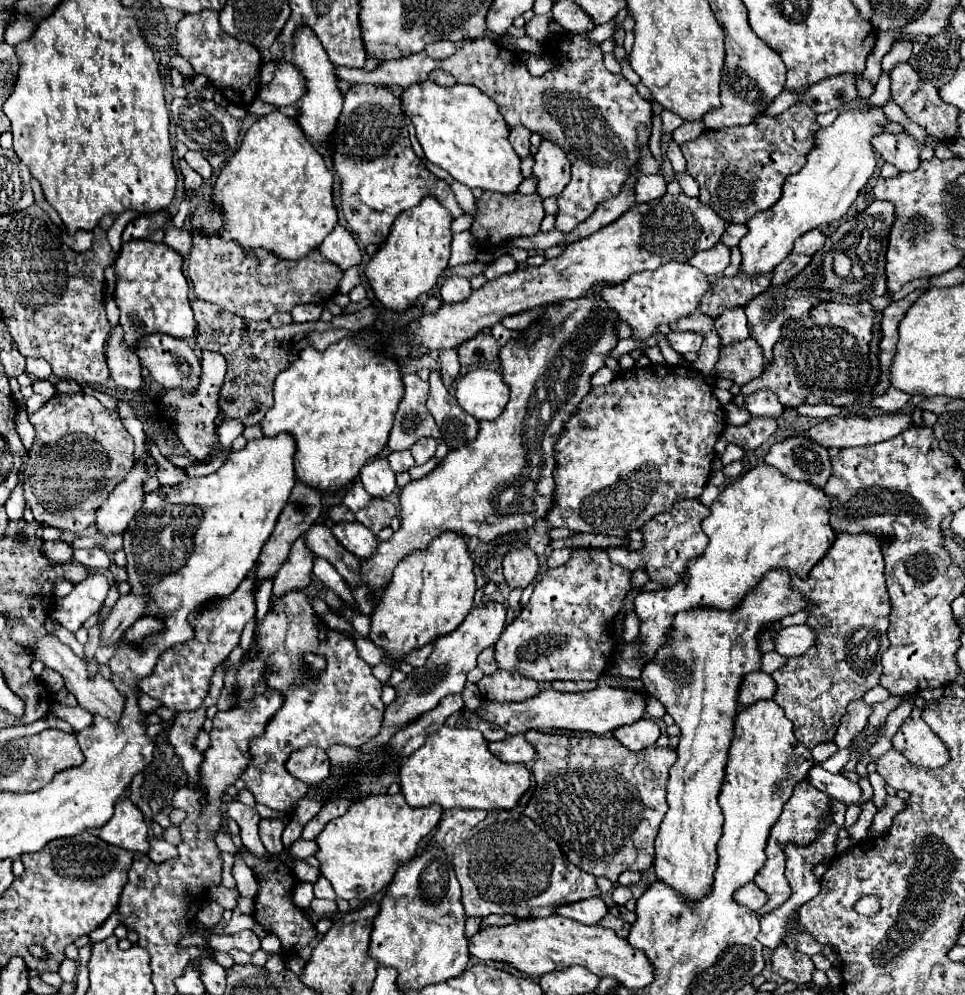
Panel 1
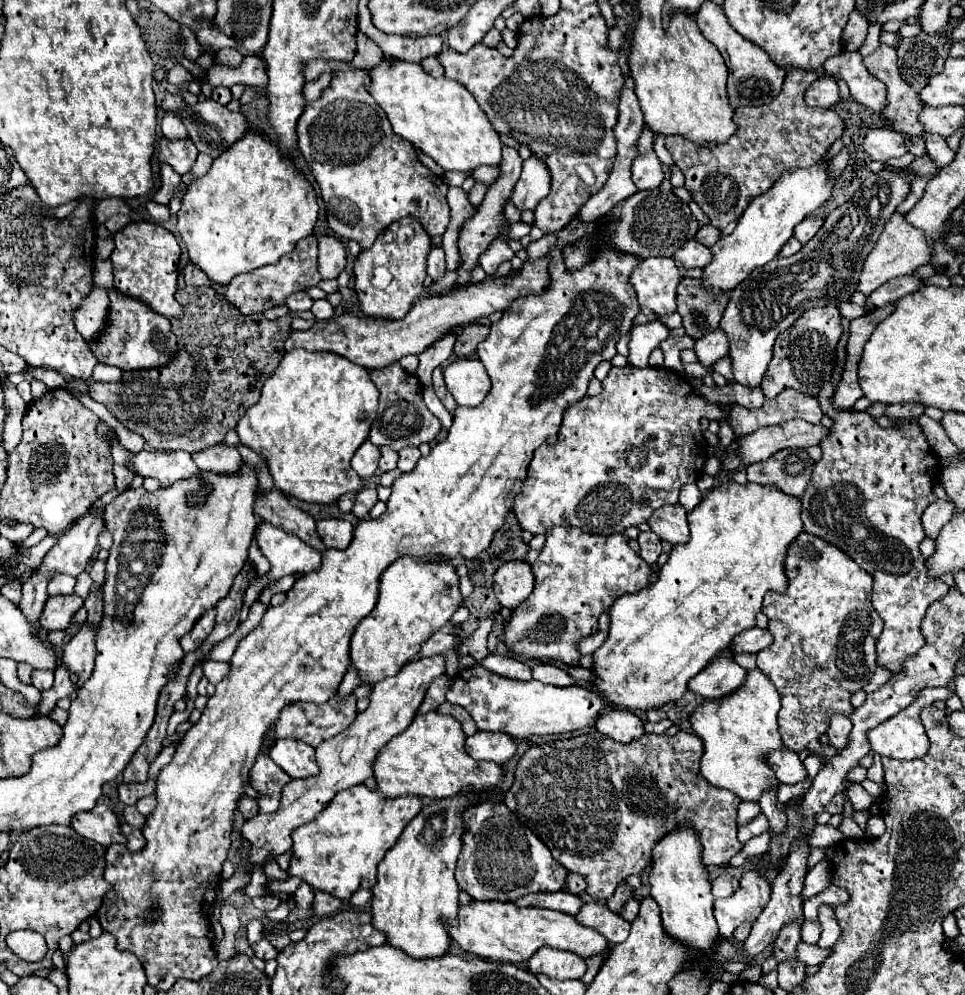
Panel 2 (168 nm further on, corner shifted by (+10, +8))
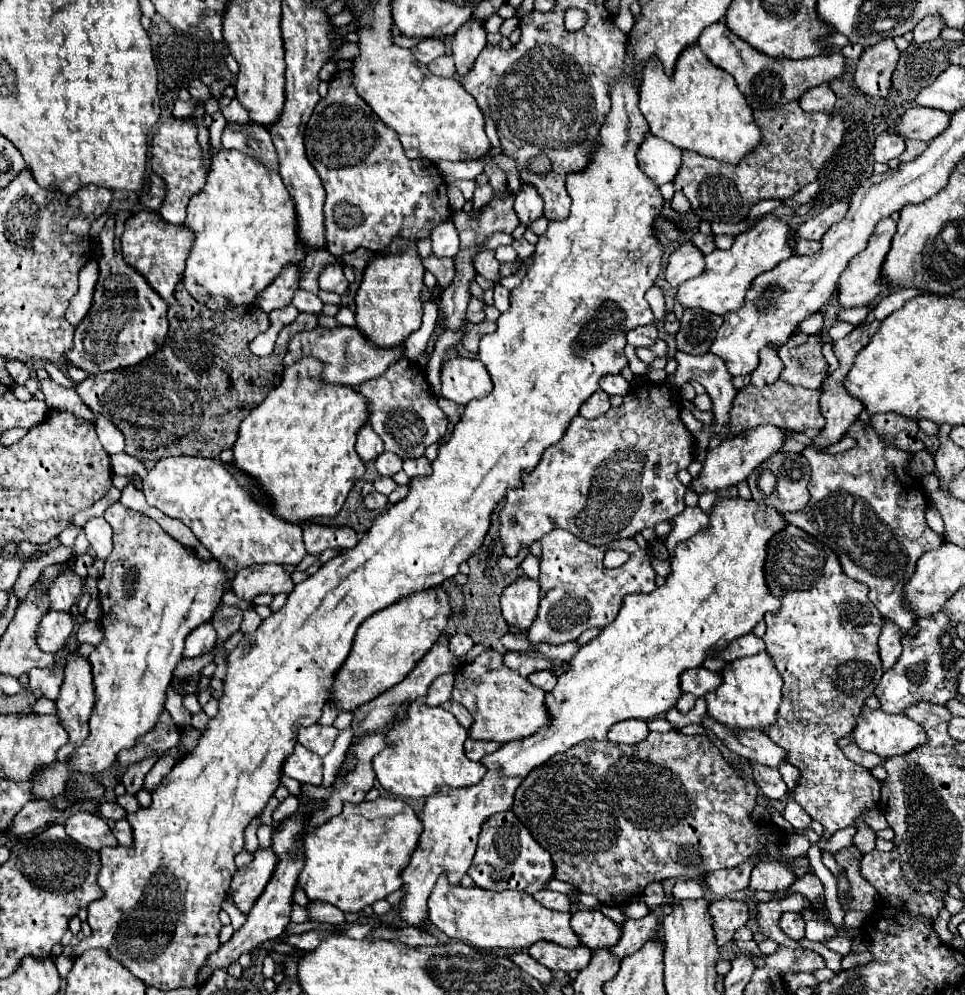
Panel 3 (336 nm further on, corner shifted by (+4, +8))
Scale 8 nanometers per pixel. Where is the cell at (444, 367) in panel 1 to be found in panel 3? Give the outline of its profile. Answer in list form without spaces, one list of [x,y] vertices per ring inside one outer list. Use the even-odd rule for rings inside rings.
[[[438,399],[438,407],[444,411],[444,415],[446,415],[446,419],[450,421],[450,423],[458,423],[460,421],[460,417],[462,417],[462,413],[464,413],[464,405],[458,405],[458,403],[450,403],[450,401],[446,401],[446,399]]]

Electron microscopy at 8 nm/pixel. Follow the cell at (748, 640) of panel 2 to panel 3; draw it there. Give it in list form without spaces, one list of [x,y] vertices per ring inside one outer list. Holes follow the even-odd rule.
[[[752,633],[732,641],[726,649],[722,651],[708,651],[708,655],[712,657],[718,657],[718,659],[726,659],[726,661],[734,661],[734,659],[740,659],[740,657],[748,657],[748,655],[756,655],[764,651],[764,641]]]

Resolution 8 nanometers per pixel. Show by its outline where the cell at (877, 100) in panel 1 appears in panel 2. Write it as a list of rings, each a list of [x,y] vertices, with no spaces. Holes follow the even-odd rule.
[[[872,23],[870,25],[870,31],[868,31],[868,37],[866,37],[866,41],[864,41],[864,45],[858,49],[858,53],[860,55],[870,55],[872,51],[876,51],[878,47],[880,47],[880,31],[882,31],[882,27],[880,27],[880,23],[876,25],[876,23]]]

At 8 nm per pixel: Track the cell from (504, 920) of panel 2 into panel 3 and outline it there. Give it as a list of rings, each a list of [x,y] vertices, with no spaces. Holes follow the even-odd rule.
[[[440,875],[428,897],[428,921],[442,933],[446,933],[450,939],[458,939],[480,949],[502,947],[510,951],[522,951],[538,939],[554,941],[562,947],[580,945],[576,933],[570,929],[570,913],[548,911],[528,893],[494,893],[480,887],[452,885],[444,875]]]

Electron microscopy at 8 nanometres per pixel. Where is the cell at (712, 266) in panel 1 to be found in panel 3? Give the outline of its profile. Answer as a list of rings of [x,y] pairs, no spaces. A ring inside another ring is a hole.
[[[682,243],[670,257],[668,257],[668,265],[664,271],[664,281],[676,289],[680,283],[684,283],[686,279],[692,279],[696,275],[700,275],[700,271],[704,271],[704,255],[700,255],[700,251],[696,251],[696,247],[692,247],[692,243]]]

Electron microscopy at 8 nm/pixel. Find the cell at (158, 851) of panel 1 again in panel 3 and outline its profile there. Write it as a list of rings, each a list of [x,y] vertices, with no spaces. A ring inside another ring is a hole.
[[[126,819],[116,821],[112,833],[114,833],[114,837],[118,839],[120,845],[128,845],[128,843],[132,843],[132,831],[130,831],[130,829],[132,829],[132,827],[130,827],[130,823],[128,823]]]

